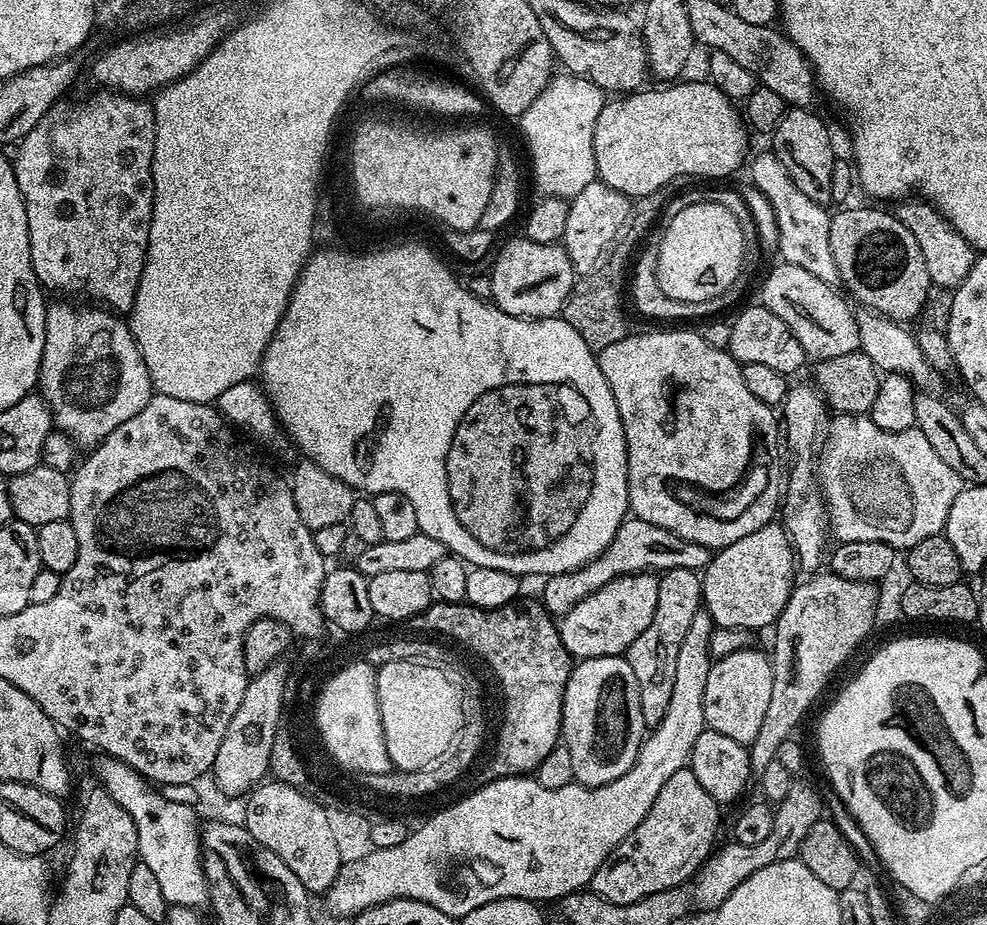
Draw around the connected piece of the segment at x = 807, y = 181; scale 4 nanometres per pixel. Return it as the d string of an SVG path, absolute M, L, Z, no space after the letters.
M789 107L778 126L770 133L771 151L775 152L778 162L786 166L786 174L810 198L810 202L828 206L832 204L830 194L830 173L834 171L834 162L838 152L832 149L832 136L820 116L815 116L808 108Z

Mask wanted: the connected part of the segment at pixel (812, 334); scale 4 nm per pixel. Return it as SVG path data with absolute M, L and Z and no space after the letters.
M783 262L777 265L777 268L769 270L768 277L760 284L759 303L770 310L770 314L778 314L778 318L790 326L794 338L802 342L805 357L812 359L813 356L813 361L819 362L860 351L853 305L843 295L840 297L833 285L822 282L822 278L814 278L814 274L802 270L802 266Z

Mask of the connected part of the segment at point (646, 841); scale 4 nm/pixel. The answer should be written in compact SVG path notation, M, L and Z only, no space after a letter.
M691 767L678 770L678 774L672 775L666 786L662 786L646 818L642 818L642 822L622 838L606 862L598 866L590 885L591 891L606 902L629 904L689 883L717 847L720 812L721 805L706 794L702 782L694 778Z

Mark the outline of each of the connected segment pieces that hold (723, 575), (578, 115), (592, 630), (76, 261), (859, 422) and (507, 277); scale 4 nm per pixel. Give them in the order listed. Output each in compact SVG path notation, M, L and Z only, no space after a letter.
M776 522L762 526L762 530L754 530L754 534L719 549L702 569L703 611L710 614L717 628L771 629L790 598L796 572L796 553L787 532Z
M571 74L553 75L548 85L519 117L528 152L532 155L532 176L544 196L571 198L598 180L594 162L594 126L602 114L606 93L594 82Z
M639 572L608 582L602 590L590 594L590 598L582 598L582 602L567 612L558 624L566 650L580 660L627 653L634 638L638 638L654 618L659 585L659 579L653 573Z
M96 90L89 100L80 100L77 104L64 104L48 112L30 134L19 141L20 153L14 156L12 169L18 182L20 197L26 206L26 226L30 238L30 262L34 274L38 278L40 287L52 292L69 292L69 297L85 296L85 301L95 302L100 306L107 306L117 314L128 314L132 311L132 303L136 300L138 282L142 278L144 259L148 253L148 239L150 238L150 222L152 221L152 207L154 206L154 190L152 189L152 159L154 158L154 138L156 137L156 119L152 104L147 99L137 98L131 94L115 90Z
M836 414L831 417L830 431L826 436L826 444L828 440L828 449L823 452L818 460L818 487L824 497L825 505L830 513L830 532L839 542L886 542L897 550L907 550L918 546L918 542L922 542L922 538L930 538L931 536L939 536L946 526L946 514L950 514L950 506L954 506L954 498L958 498L958 494L965 488L966 482L954 470L950 470L950 466L946 466L946 462L942 462L942 458L938 458L938 453L930 447L930 441L927 440L926 434L922 434L917 428L907 428L901 432L887 432L882 430L882 426L878 426L872 421L871 415L863 416L845 416Z
M519 239L508 240L501 248L499 245L491 261L492 300L496 307L511 316L523 316L525 320L544 320L563 313L572 285L578 279L564 245Z

